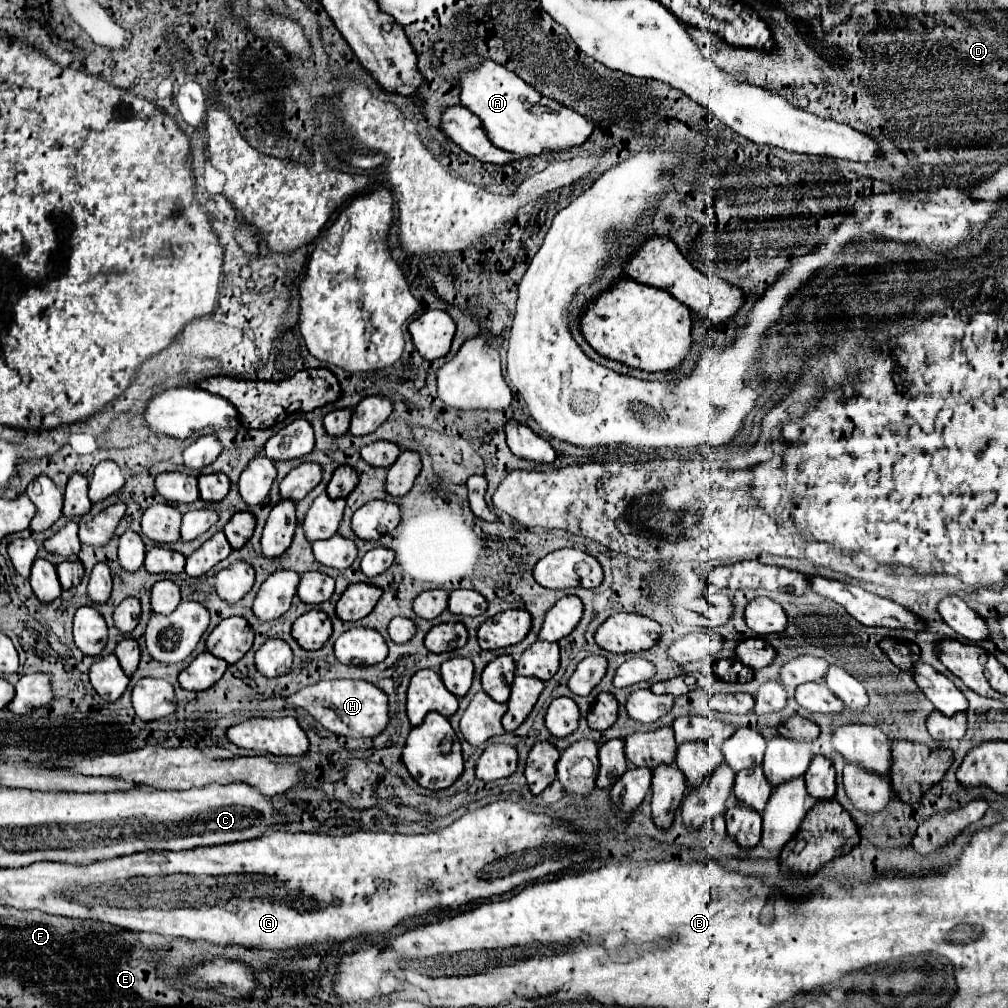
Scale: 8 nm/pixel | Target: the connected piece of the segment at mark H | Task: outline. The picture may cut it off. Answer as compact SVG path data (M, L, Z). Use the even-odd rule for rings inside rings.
M330 680L302 688L300 692L286 698L288 704L304 708L312 714L326 730L350 736L350 738L372 738L388 726L388 696L366 680Z

